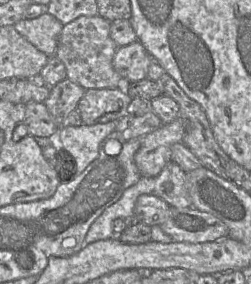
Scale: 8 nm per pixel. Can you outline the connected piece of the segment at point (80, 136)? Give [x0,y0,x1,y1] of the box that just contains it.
[55,120,118,175]

